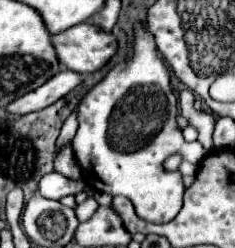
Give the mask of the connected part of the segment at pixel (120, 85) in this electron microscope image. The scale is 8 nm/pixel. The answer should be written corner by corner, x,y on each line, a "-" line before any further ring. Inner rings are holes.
145,22
133,28
133,56
117,64
95,84
79,104
79,130
73,138
77,164
85,180
111,196
127,196
141,220
153,224
171,222
183,202
183,182
179,172
165,172
163,160
181,154
187,162
199,164
205,158
201,144
183,140
177,128
177,100
171,90
171,74
155,50
155,38

